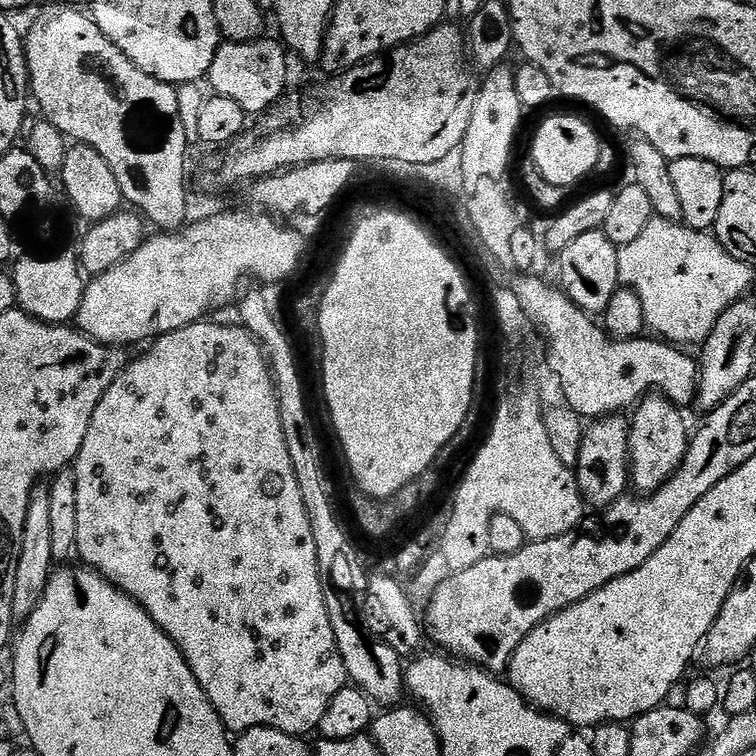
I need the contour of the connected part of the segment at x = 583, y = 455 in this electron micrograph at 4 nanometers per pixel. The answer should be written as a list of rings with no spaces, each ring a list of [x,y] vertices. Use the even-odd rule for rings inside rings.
[[[613,414],[611,416],[601,416],[593,419],[587,425],[586,431],[581,438],[581,450],[578,454],[574,467],[576,482],[580,487],[580,493],[584,495],[585,501],[589,505],[597,504],[600,510],[608,507],[625,495],[630,488],[630,469],[628,467],[628,430],[630,424],[623,415]]]

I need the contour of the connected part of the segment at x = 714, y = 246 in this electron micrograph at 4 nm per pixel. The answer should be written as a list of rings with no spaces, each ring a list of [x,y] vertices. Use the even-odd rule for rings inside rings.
[[[654,218],[648,223],[645,230],[638,234],[637,238],[626,245],[621,245],[618,251],[618,274],[619,283],[623,287],[631,288],[633,292],[638,294],[639,300],[642,302],[642,310],[645,325],[653,328],[657,337],[663,338],[667,343],[673,346],[688,346],[684,344],[696,344],[695,346],[703,345],[704,340],[714,330],[714,322],[718,322],[718,318],[729,306],[735,304],[736,301],[745,299],[749,295],[748,287],[752,284],[753,265],[742,262],[738,258],[734,258],[734,254],[730,254],[725,248],[720,245],[720,241],[715,235],[708,230],[697,230],[685,226],[683,223],[674,220],[661,220]]]

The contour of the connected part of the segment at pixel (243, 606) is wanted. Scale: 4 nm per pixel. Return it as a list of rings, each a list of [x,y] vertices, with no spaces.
[[[208,323],[187,324],[165,336],[157,336],[145,356],[138,357],[133,364],[132,361],[125,363],[110,390],[106,390],[102,402],[98,402],[98,410],[94,410],[94,418],[90,418],[90,430],[86,430],[86,442],[82,442],[82,450],[74,461],[78,486],[75,555],[81,556],[84,559],[81,561],[93,572],[107,578],[109,584],[137,600],[146,614],[158,622],[186,658],[194,678],[198,678],[198,686],[202,686],[206,698],[210,698],[229,733],[239,734],[267,726],[304,738],[309,735],[307,732],[315,733],[319,729],[330,698],[349,683],[348,671],[334,638],[334,626],[330,626],[330,614],[326,610],[326,598],[318,574],[318,546],[314,546],[306,502],[302,502],[294,462],[290,462],[290,450],[286,450],[286,434],[282,434],[280,403],[276,397],[276,385],[272,383],[272,369],[263,348],[247,327],[231,328],[228,324]]]

